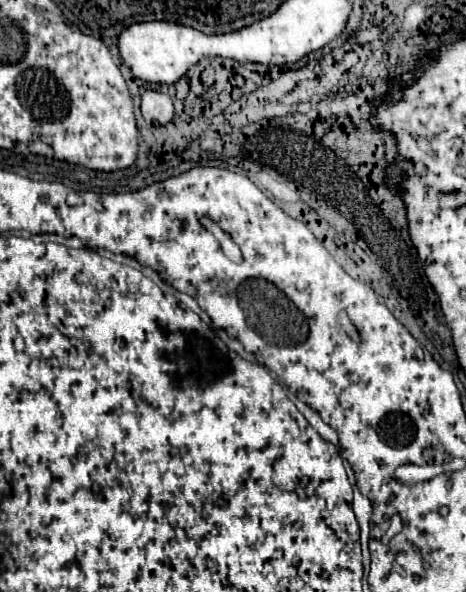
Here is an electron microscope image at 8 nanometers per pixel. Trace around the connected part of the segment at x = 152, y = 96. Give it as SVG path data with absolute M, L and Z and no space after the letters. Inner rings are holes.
M146 91L142 95L142 115L150 125L168 125L174 119L172 99L158 91Z

